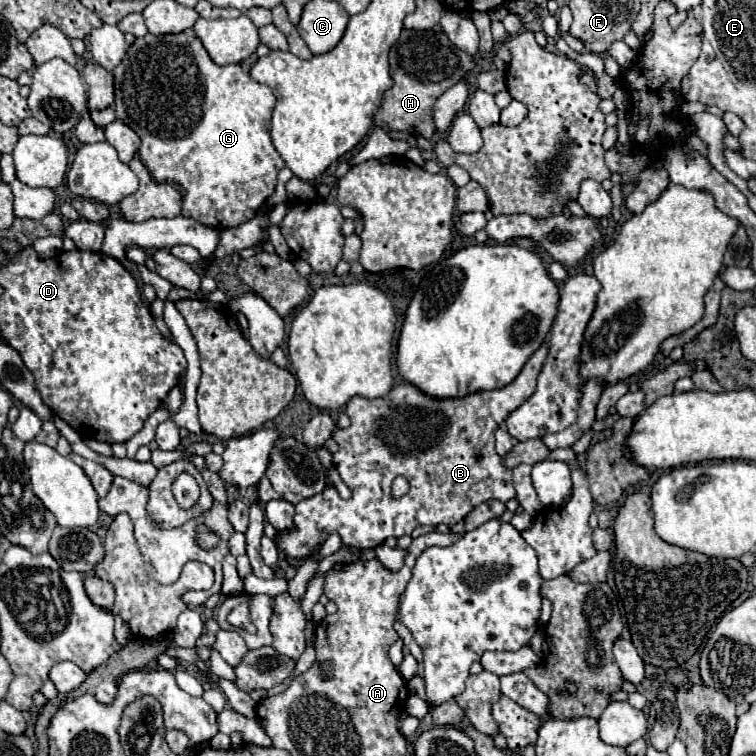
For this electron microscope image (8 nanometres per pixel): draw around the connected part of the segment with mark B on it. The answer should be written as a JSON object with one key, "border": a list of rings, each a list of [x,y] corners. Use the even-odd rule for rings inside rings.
{"border":[[[545,340],[539,350],[531,354],[519,376],[497,390],[489,392],[477,392],[469,394],[465,398],[457,400],[435,400],[419,392],[411,384],[399,384],[391,388],[391,392],[383,398],[361,398],[353,396],[347,402],[347,416],[351,418],[351,426],[345,430],[335,430],[333,440],[337,434],[339,450],[333,454],[333,462],[339,468],[343,482],[351,488],[351,498],[341,500],[339,494],[329,486],[321,494],[307,498],[295,506],[295,526],[289,532],[279,532],[275,536],[275,542],[285,550],[285,554],[291,554],[295,558],[307,558],[317,544],[325,542],[331,532],[337,532],[345,546],[357,546],[357,548],[375,548],[383,544],[389,536],[401,538],[405,534],[411,534],[417,526],[435,526],[435,524],[447,524],[453,528],[465,516],[471,512],[473,506],[487,502],[487,500],[501,500],[509,502],[515,498],[515,488],[511,484],[511,470],[501,464],[501,456],[495,452],[495,428],[513,412],[525,398],[529,398],[537,386],[537,374],[541,372],[541,366],[547,358],[549,342]],[[397,476],[405,476],[409,480],[409,492],[393,500],[391,498],[391,482]]]}

